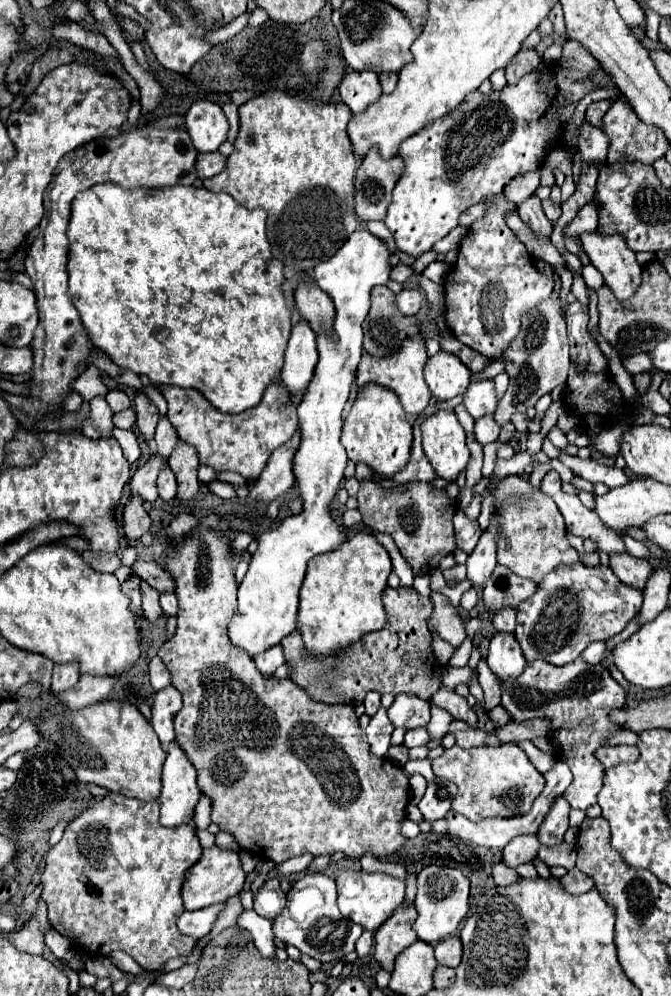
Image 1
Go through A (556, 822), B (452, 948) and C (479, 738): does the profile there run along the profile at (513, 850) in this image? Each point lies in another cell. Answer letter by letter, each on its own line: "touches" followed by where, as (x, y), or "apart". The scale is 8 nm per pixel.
A: touches (538, 840)
B: apart
C: apart

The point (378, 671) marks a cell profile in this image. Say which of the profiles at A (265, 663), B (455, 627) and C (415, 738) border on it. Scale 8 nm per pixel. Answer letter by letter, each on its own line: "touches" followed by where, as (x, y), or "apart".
A: touches (283, 653)
B: touches (429, 616)
C: apart

